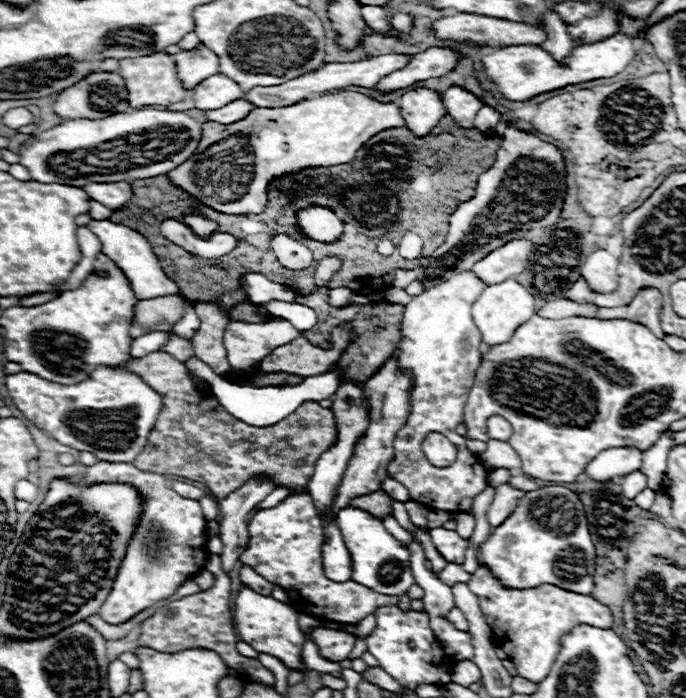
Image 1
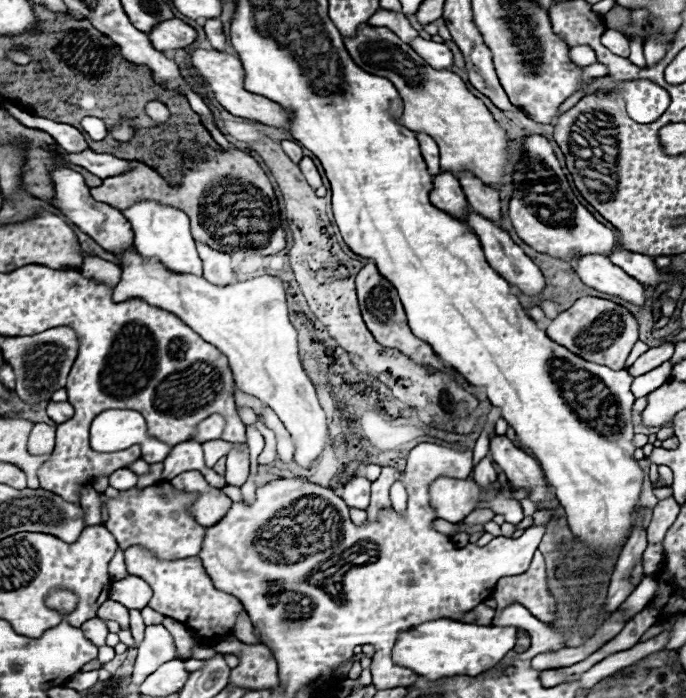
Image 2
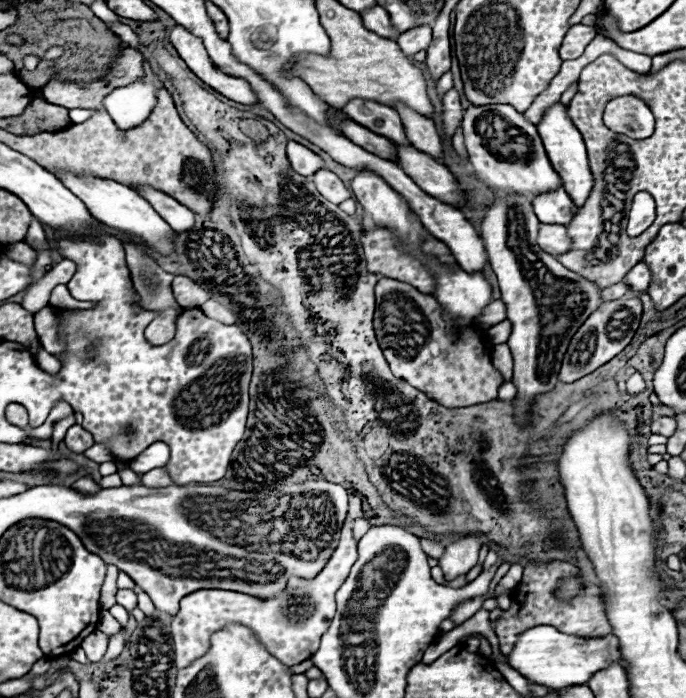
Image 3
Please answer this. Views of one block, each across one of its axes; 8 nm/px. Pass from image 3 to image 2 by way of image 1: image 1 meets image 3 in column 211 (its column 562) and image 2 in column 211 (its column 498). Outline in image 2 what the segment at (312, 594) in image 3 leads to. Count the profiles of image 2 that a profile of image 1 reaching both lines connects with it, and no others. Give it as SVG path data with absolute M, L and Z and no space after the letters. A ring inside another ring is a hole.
M132 546L124 552L126 558L126 568L128 574L132 576L140 576L144 582L148 582L154 590L154 598L148 602L148 606L164 616L176 618L180 622L184 622L186 626L194 628L194 632L198 634L200 640L208 640L208 642L218 642L222 640L222 636L230 636L232 634L232 626L236 624L238 614L244 610L240 600L220 592L212 586L212 580L208 578L202 562L198 556L192 558L182 558L182 560L158 560L154 556L150 556L146 550Z

